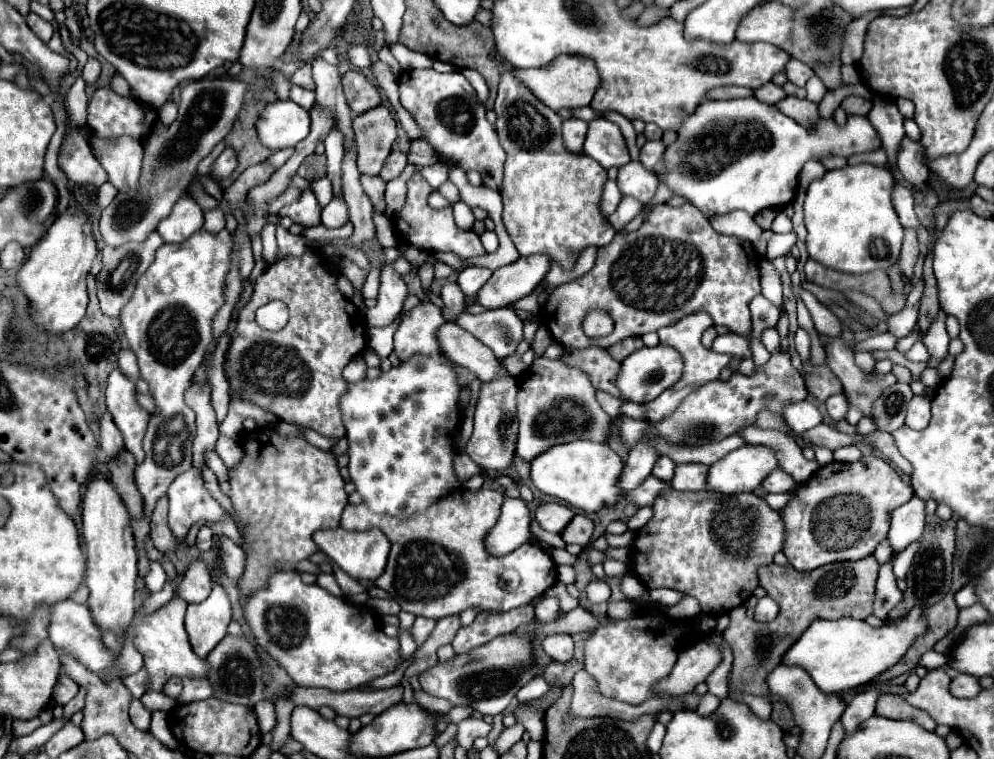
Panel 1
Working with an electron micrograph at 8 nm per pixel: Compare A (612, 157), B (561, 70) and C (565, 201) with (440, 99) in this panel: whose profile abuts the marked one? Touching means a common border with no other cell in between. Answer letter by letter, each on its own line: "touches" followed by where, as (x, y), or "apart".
A: apart
B: apart
C: touches (505, 155)

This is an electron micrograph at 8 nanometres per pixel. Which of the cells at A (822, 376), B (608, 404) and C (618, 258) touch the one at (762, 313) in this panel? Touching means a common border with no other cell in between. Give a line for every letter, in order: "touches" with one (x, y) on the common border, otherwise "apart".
A: apart
B: apart
C: touches (750, 312)

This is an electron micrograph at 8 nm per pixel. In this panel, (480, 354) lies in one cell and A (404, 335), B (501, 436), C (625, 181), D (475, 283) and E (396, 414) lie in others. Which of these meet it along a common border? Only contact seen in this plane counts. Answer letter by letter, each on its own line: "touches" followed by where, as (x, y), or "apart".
A: touches (438, 341)
B: touches (495, 379)
C: apart
D: apart
E: touches (449, 359)

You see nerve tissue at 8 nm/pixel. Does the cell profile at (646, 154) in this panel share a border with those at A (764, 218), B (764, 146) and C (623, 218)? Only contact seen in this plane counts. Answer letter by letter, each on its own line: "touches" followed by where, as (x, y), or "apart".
A: apart
B: touches (663, 159)
C: apart

